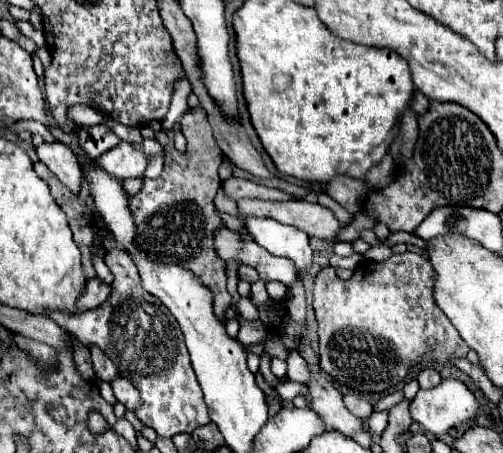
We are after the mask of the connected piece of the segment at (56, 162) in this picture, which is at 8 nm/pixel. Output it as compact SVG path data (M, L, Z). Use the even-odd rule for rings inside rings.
M61 142L41 144L37 146L39 160L73 192L77 194L81 188L81 168L77 156Z

